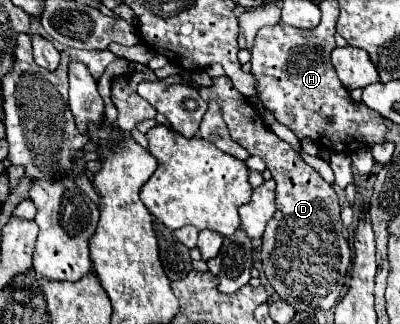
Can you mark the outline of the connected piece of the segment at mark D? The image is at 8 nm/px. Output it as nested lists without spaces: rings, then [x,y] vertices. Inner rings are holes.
[[[227,76],[215,78],[213,86],[201,88],[199,94],[205,100],[219,102],[231,138],[239,142],[249,154],[259,156],[277,182],[277,212],[269,220],[261,244],[263,270],[273,290],[293,308],[333,308],[351,264],[351,250],[339,218],[339,202],[335,190],[327,188],[327,182],[319,178],[319,174],[307,166],[287,142],[277,138],[259,116],[253,120],[253,106],[245,96],[241,96],[241,92],[233,88]]]

